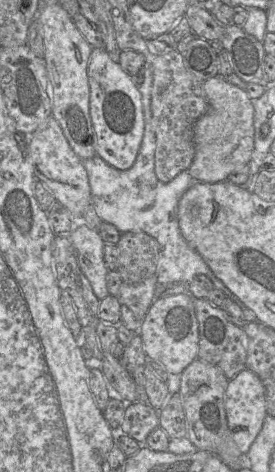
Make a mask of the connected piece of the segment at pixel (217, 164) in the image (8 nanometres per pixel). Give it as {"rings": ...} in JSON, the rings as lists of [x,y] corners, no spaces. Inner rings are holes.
{"rings":[[[216,76],[203,83],[209,110],[194,125],[195,154],[188,169],[199,182],[218,183],[228,179],[236,169],[248,165],[254,149],[254,107],[247,91]]]}

